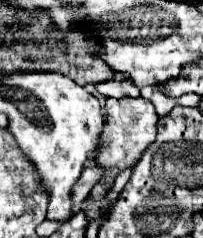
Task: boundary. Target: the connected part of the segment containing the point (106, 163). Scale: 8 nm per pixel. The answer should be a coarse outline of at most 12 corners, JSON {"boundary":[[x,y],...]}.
{"boundary":[[107,99],[103,143],[95,157],[105,177],[91,191],[89,221],[105,183],[135,167],[157,135],[149,99]]}

